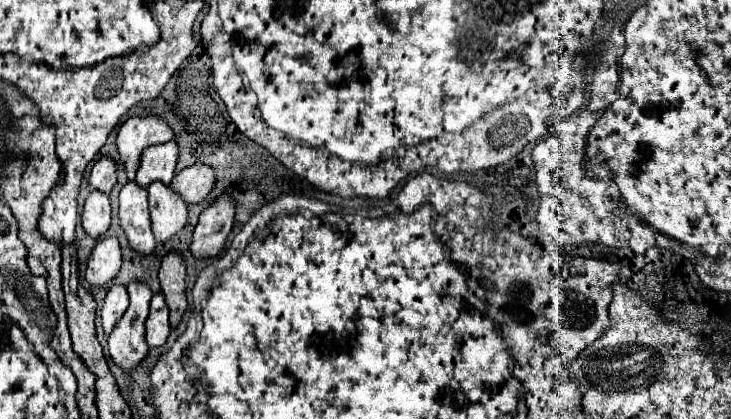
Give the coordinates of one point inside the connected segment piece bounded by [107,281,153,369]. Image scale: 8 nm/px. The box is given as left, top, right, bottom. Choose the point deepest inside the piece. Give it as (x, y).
(127, 346)

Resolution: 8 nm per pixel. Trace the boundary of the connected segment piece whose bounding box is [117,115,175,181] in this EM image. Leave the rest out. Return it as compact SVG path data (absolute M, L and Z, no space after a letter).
M133 115L129 117L117 135L117 149L119 157L125 163L127 177L133 181L135 171L139 167L139 155L145 147L171 141L173 129L167 121L163 121L159 115Z

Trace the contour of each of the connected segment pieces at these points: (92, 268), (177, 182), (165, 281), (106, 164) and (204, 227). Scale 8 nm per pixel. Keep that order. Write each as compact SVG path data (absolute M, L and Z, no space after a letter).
M101 235L87 261L87 281L93 285L109 283L121 269L121 247L113 235Z
M195 163L177 173L171 181L171 187L185 199L185 203L201 203L211 193L213 183L215 171L205 163Z
M169 251L161 259L161 269L159 269L159 281L161 281L161 291L167 299L167 307L171 311L171 327L177 327L185 309L187 309L187 299L185 299L185 261L179 251Z
M101 155L97 159L97 163L93 165L91 169L91 177L89 177L89 185L93 189L99 189L103 193L109 193L111 187L115 185L117 181L117 167L115 167L115 161L113 157L109 155Z
M229 193L219 195L201 215L193 233L191 251L195 257L217 255L231 231L235 215L235 201Z

